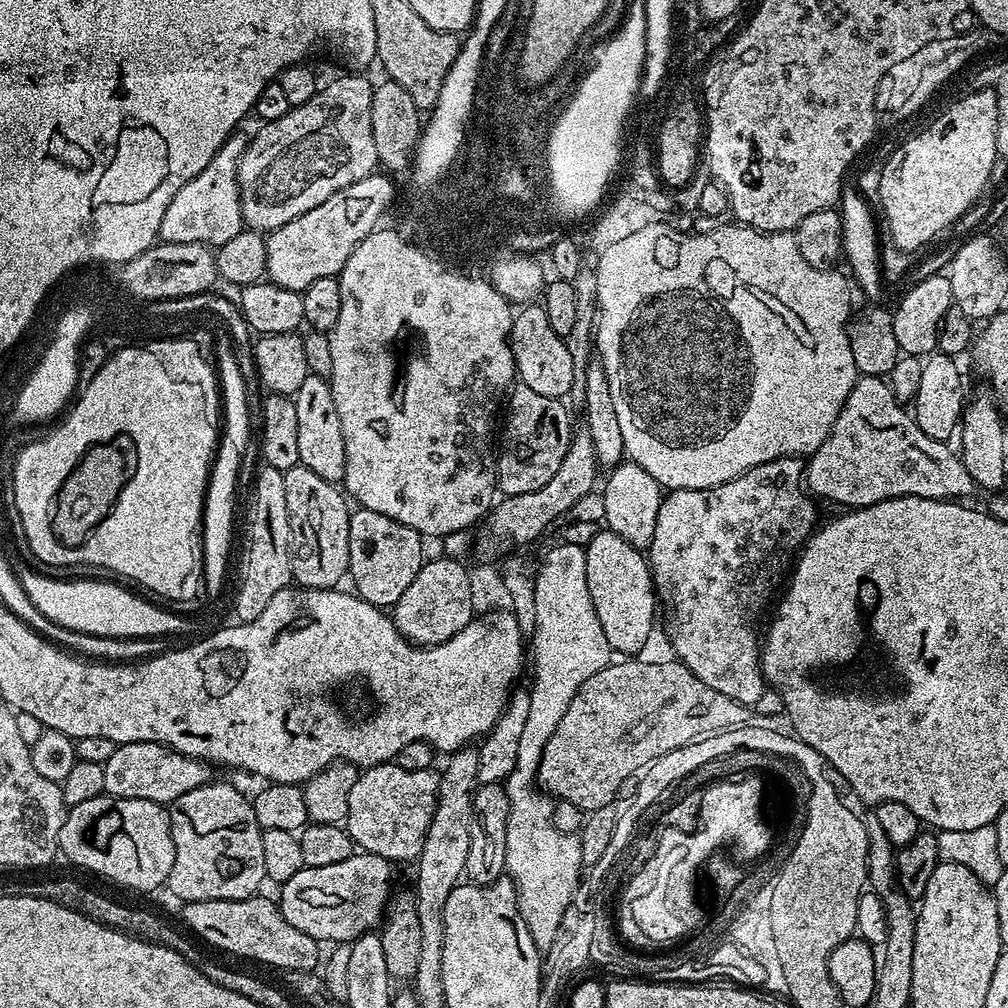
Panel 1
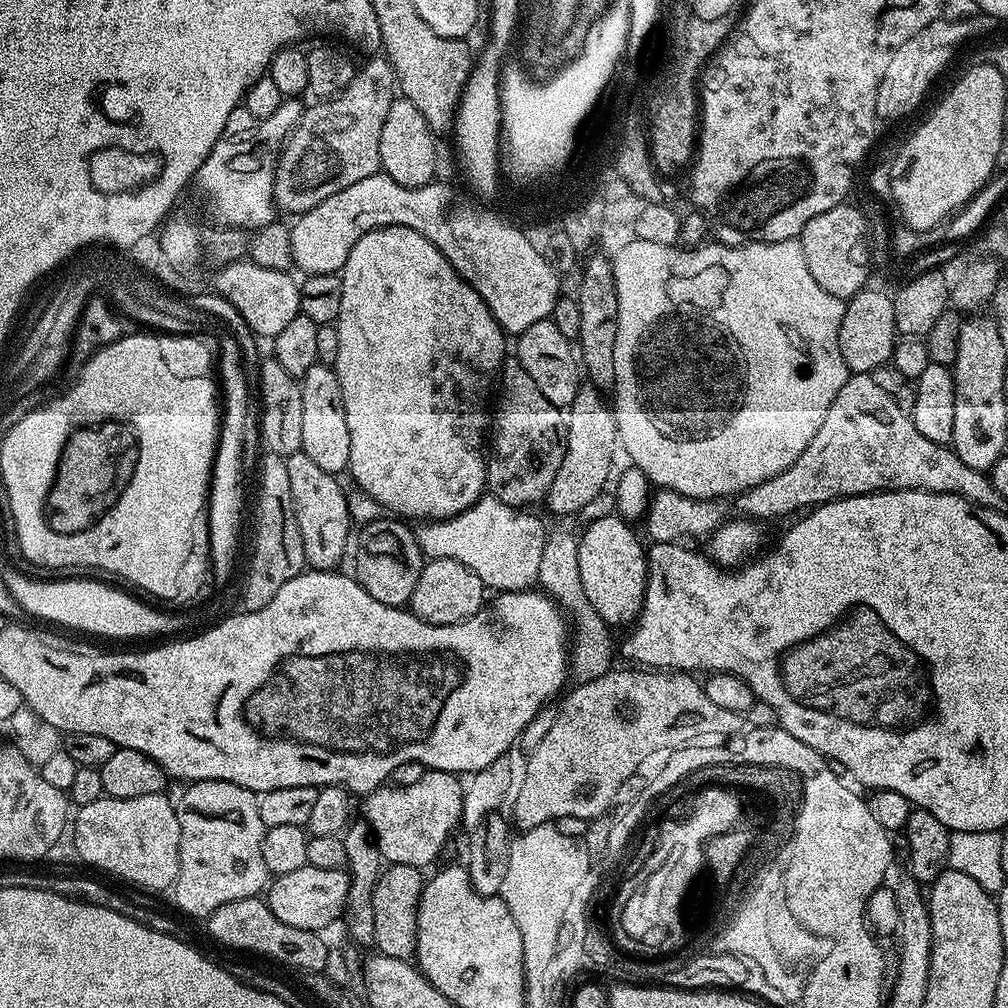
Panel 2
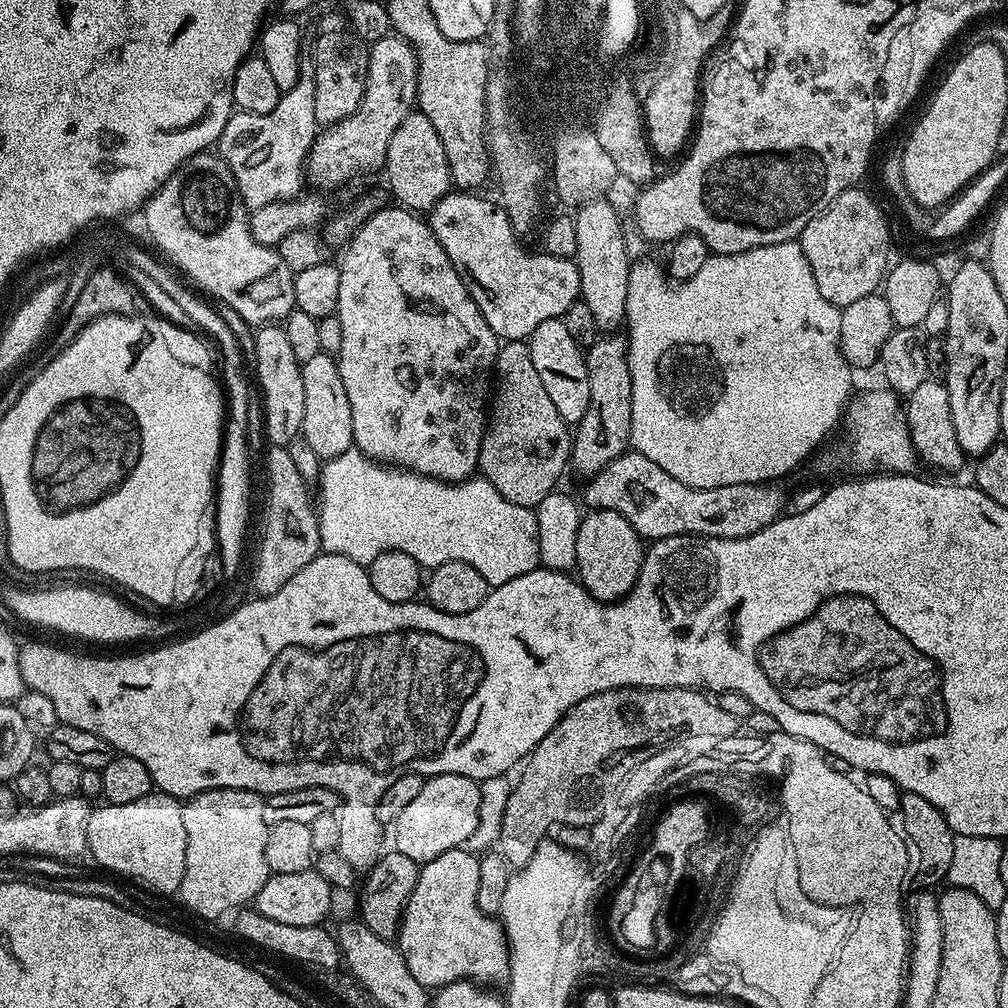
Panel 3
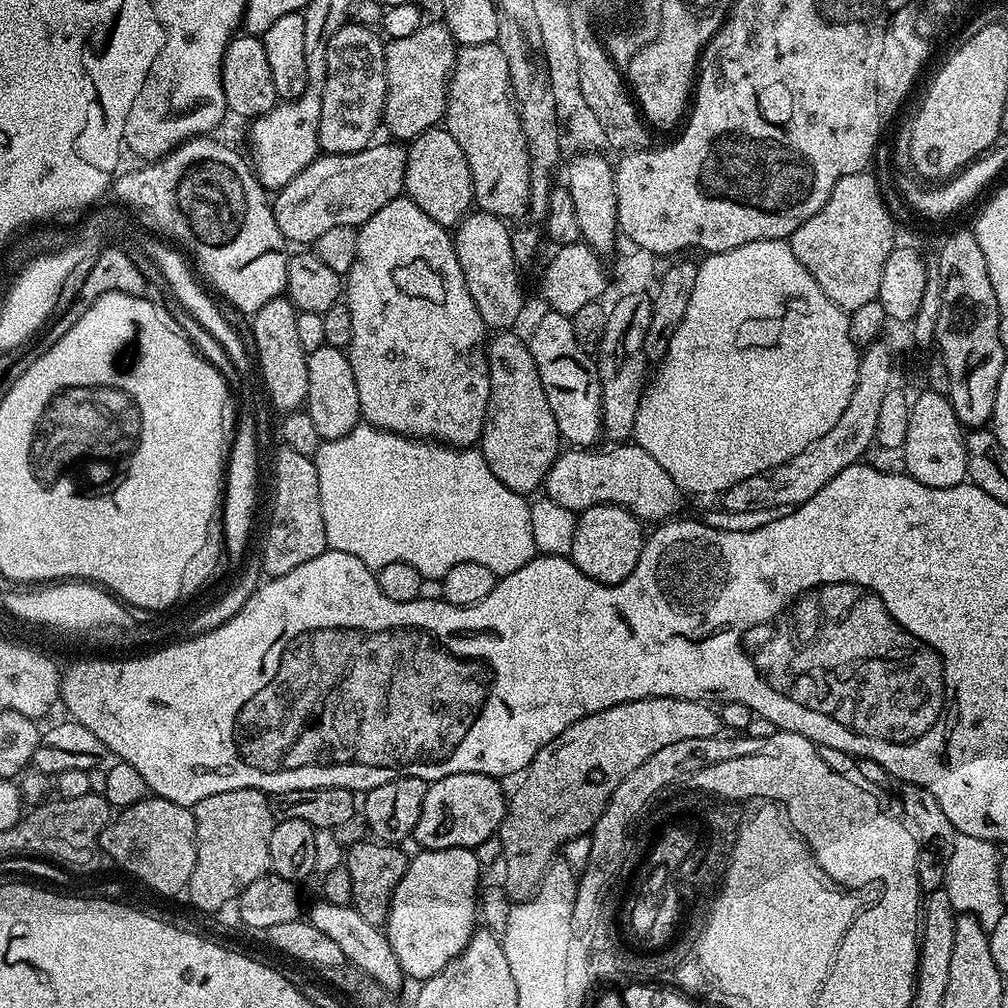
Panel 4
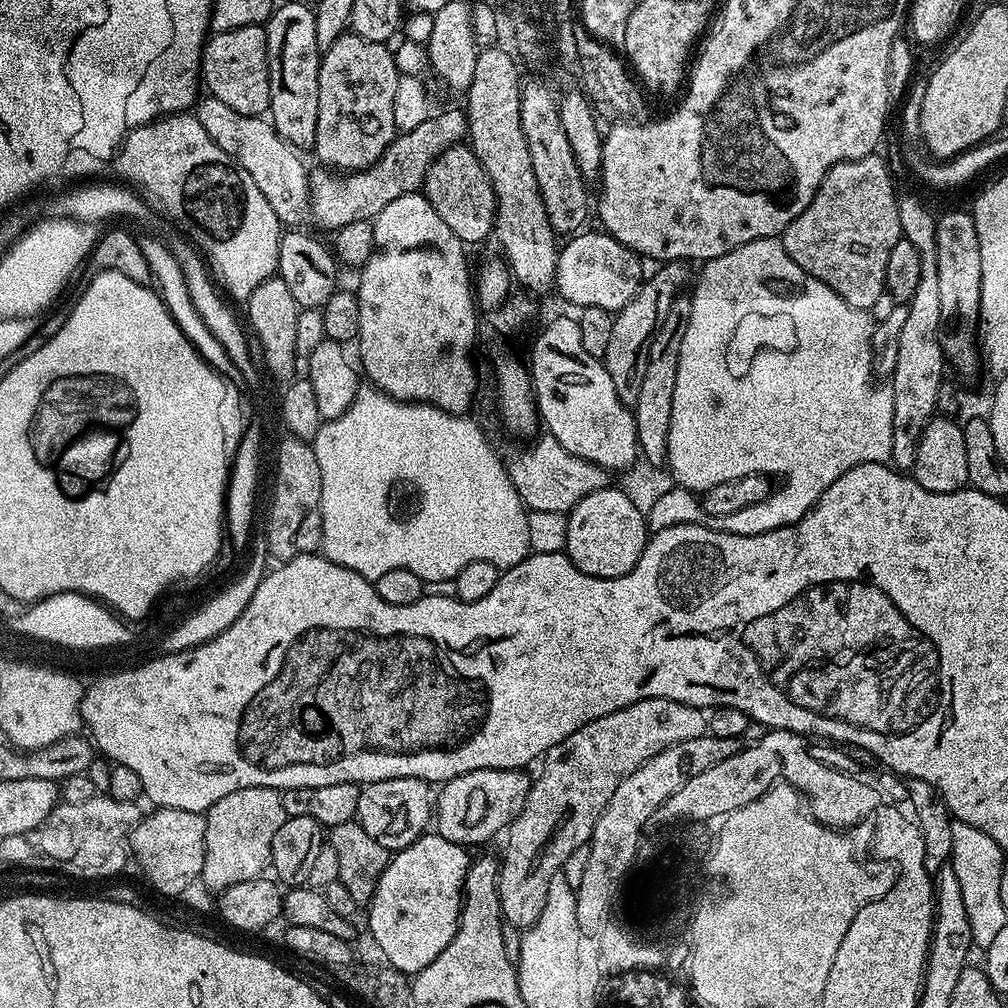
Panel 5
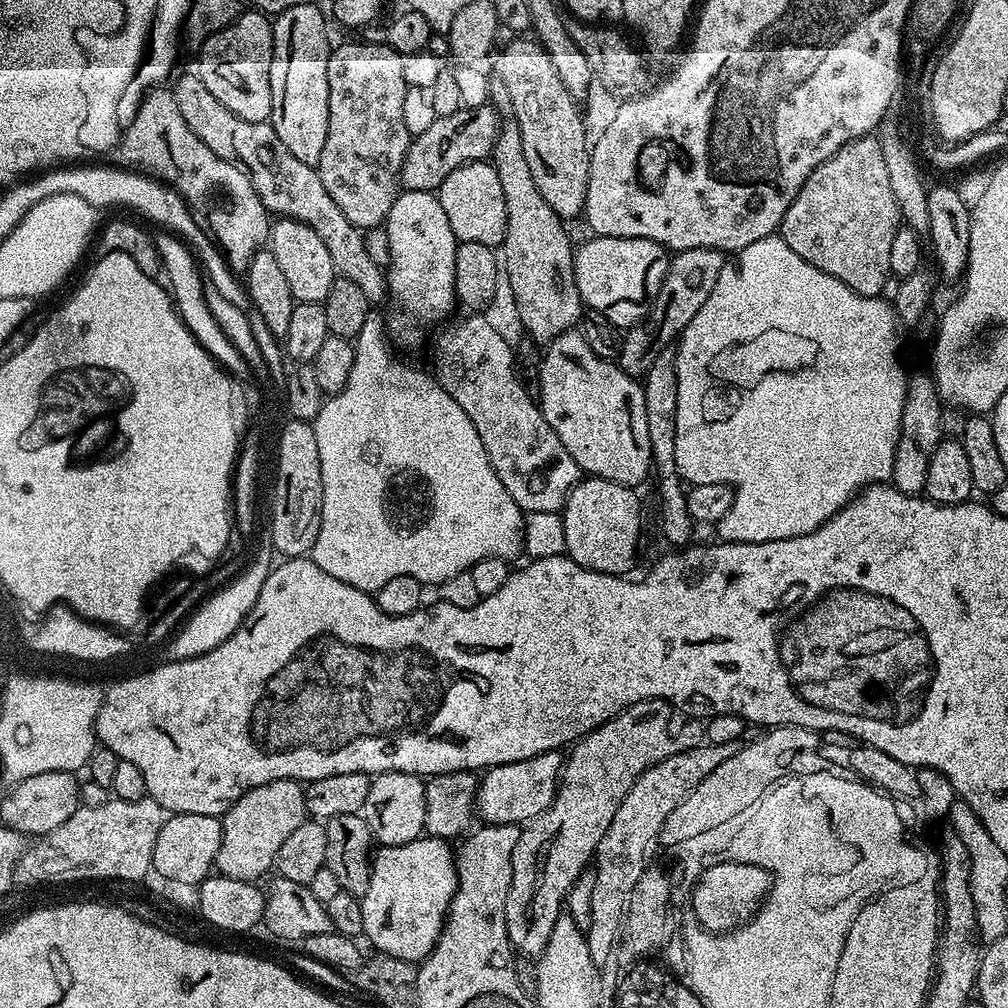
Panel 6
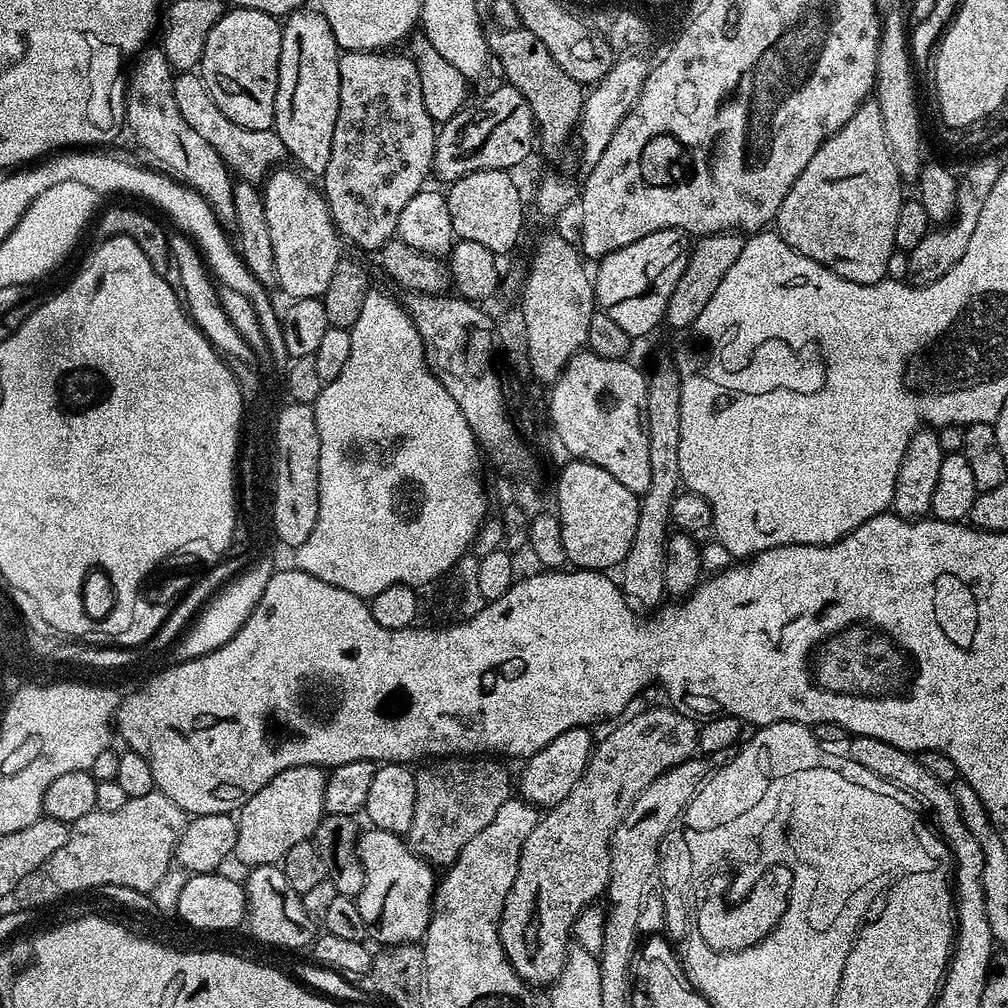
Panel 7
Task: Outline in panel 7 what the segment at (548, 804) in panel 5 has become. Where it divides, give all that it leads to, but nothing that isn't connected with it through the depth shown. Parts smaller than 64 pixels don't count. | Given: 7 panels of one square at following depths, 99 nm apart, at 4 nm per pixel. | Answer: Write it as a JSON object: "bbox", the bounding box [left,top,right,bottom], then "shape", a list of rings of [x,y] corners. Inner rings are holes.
{"bbox":[500,706,697,986],"shape":[[[665,706],[648,708],[637,716],[631,716],[624,718],[629,720],[621,719],[621,724],[601,744],[599,741],[593,747],[578,786],[574,786],[574,790],[570,790],[562,802],[541,815],[534,830],[530,830],[530,838],[526,838],[522,846],[518,874],[514,878],[514,886],[510,886],[510,894],[506,894],[500,915],[500,941],[508,961],[512,963],[512,969],[529,986],[551,986],[562,974],[562,966],[568,957],[572,927],[578,914],[582,914],[587,904],[599,901],[608,891],[612,835],[638,794],[642,794],[642,790],[646,790],[646,786],[650,786],[650,782],[654,782],[654,778],[666,770],[697,755],[697,721],[684,717],[681,711]]]}

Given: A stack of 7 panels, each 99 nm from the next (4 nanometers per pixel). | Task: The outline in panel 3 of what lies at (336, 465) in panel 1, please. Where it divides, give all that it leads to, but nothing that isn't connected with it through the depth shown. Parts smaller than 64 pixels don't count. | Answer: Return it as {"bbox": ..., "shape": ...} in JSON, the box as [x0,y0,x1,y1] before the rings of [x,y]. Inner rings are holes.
{"bbox":[300,351,354,462],"shape":[[[321,351],[314,354],[310,362],[300,365],[300,369],[302,390],[306,397],[306,410],[302,414],[302,439],[314,449],[314,454],[318,454],[322,462],[353,451],[354,426],[350,418],[350,398],[346,398],[346,386],[342,386],[337,357]]]}

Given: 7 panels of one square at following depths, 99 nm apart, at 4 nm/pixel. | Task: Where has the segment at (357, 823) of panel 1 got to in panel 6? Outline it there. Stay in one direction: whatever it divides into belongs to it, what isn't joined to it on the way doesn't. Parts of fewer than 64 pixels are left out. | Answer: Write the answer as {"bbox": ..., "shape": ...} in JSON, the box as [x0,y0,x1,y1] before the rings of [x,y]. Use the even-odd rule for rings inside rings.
{"bbox":[476,751,562,825],"shape":[[[559,751],[543,752],[541,756],[526,758],[522,762],[502,764],[483,773],[476,790],[476,808],[484,824],[523,825],[542,814],[552,805],[556,789],[560,787],[562,756]]]}

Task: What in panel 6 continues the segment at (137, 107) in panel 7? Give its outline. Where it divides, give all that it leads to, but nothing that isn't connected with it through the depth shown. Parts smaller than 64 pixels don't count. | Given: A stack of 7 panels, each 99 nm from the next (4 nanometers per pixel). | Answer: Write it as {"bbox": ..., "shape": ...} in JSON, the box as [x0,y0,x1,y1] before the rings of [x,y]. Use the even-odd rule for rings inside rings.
{"bbox":[119,87,270,269],"shape":[[[167,87],[152,88],[140,99],[130,126],[120,138],[119,152],[125,165],[163,182],[183,198],[194,222],[216,241],[229,268],[247,269],[254,254],[265,247],[270,236],[270,213],[258,198],[247,171],[218,158],[186,126],[186,118],[182,118],[178,102],[174,102],[174,94]]]}

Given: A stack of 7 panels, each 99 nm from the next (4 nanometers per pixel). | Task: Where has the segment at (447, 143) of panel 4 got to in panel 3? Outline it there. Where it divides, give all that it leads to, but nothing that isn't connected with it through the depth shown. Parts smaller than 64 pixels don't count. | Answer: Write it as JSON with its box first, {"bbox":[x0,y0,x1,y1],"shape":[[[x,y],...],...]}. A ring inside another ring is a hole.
{"bbox":[382,110,453,214],"shape":[[[413,110],[406,118],[402,118],[402,126],[398,126],[398,130],[394,130],[394,138],[390,138],[382,172],[383,175],[388,175],[388,188],[396,195],[395,203],[417,214],[431,212],[453,187],[452,168],[448,164],[446,150],[442,150],[442,138],[438,138],[438,130],[434,130],[434,125],[430,123],[430,118],[426,118],[426,114]]]}

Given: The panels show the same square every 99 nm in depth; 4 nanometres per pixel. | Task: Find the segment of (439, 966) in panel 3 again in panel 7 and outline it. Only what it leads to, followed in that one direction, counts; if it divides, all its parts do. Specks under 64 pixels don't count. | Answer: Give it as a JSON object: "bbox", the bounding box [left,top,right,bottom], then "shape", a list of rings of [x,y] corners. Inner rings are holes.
{"bbox":[355,827,438,946],"shape":[[[369,827],[366,830],[360,832],[360,841],[358,842],[358,854],[360,855],[360,861],[362,862],[362,870],[364,871],[364,881],[362,882],[362,890],[359,896],[355,897],[358,911],[362,913],[362,922],[366,922],[368,927],[369,937],[374,941],[377,940],[377,945],[387,946],[389,944],[414,944],[423,941],[426,930],[428,929],[428,923],[432,917],[432,897],[436,894],[436,885],[438,883],[438,876],[435,872],[433,865],[429,864],[427,860],[416,855],[407,843],[397,833],[387,832],[381,828]]]}

